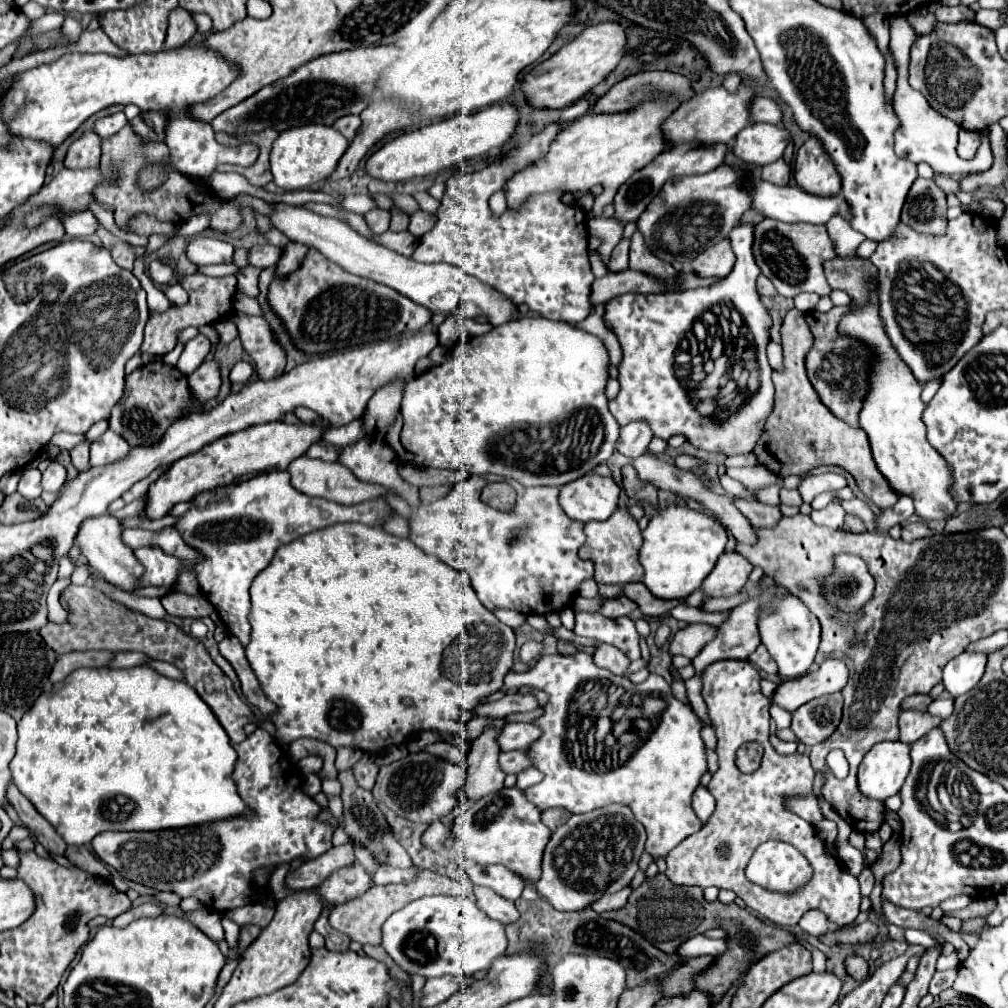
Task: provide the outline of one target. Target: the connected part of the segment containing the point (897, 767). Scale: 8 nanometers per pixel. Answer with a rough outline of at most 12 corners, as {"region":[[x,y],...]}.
{"region":[[877,742],[859,766],[859,788],[885,800],[901,790],[909,744]]}

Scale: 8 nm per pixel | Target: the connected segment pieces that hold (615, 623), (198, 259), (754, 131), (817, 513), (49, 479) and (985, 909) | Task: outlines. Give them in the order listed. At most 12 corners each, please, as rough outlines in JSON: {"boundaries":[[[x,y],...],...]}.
{"boundaries":[[[575,612],[575,634],[609,642],[639,660],[631,618]],[[199,236],[185,256],[195,264],[231,262],[233,246]],[[757,122],[737,134],[733,154],[749,166],[779,160],[793,138]],[[841,504],[813,510],[811,520],[819,526],[839,530],[845,520]],[[51,460],[43,472],[43,490],[57,492],[67,480],[67,470]],[[973,900],[967,908],[953,912],[961,920],[989,916],[997,902]]]}

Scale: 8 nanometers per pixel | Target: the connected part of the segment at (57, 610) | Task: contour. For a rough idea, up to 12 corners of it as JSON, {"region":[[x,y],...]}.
{"region":[[71,577],[57,580],[47,595],[48,620],[62,624],[67,612],[59,602],[60,591]]}

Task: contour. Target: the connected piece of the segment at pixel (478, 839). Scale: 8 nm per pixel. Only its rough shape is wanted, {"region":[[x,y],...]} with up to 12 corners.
{"region":[[519,788],[455,818],[467,862],[541,876],[551,830]]}

